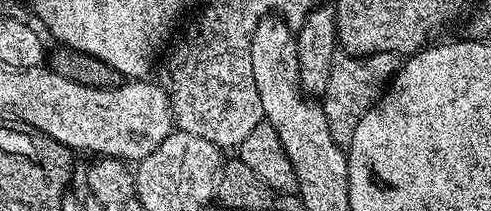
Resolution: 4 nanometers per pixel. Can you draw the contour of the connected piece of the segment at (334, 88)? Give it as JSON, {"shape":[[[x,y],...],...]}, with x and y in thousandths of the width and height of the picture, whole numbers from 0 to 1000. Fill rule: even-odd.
{"shape":[[[754,251],[749,270],[682,270],[676,332],[670,336],[670,384],[654,445],[654,493],[662,526],[662,564],[670,583],[670,621],[686,682],[705,697],[719,678],[727,583],[743,564],[743,545],[780,455],[780,427],[794,403],[815,303],[815,275],[802,251]]]}

